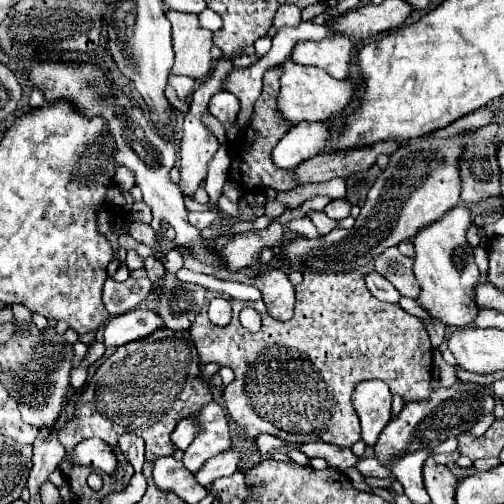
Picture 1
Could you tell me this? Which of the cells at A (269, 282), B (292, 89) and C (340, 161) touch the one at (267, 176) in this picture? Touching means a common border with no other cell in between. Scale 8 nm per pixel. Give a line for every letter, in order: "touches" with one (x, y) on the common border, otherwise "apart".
A: apart
B: touches (274, 100)
C: touches (293, 177)

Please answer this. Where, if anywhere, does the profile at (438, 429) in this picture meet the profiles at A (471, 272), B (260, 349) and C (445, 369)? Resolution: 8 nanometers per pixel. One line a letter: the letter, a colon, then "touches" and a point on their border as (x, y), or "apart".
A: apart
B: touches (425, 398)
C: touches (443, 383)

